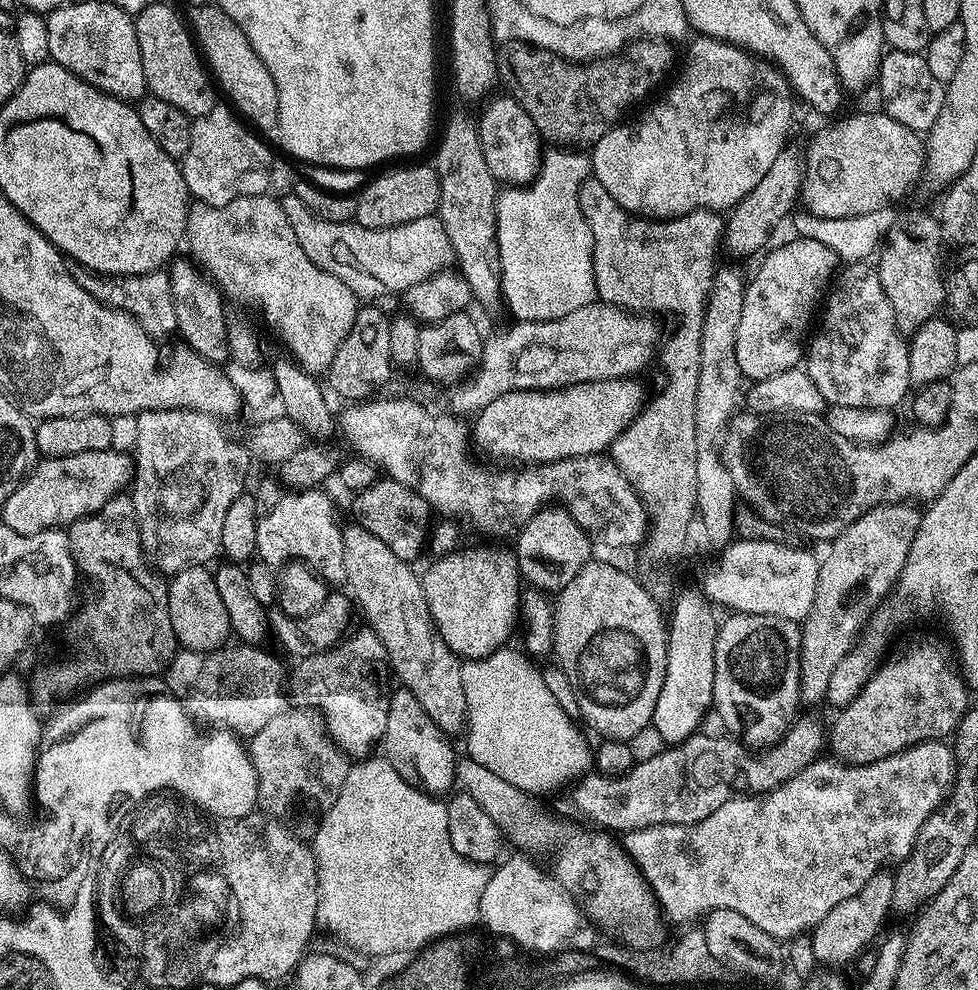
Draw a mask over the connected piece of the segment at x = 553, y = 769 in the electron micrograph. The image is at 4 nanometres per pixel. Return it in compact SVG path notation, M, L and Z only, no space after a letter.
M503 646L489 656L477 660L465 659L460 665L462 670L462 694L466 694L466 737L468 736L467 755L474 762L482 762L486 770L518 786L523 792L541 794L550 788L571 785L589 771L594 756L590 744L575 728L574 720L563 713L562 707L554 700L554 694L546 686L541 671L537 670L522 656Z

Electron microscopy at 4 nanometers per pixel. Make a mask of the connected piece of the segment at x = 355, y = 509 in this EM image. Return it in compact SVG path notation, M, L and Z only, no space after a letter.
M377 478L373 484L355 493L351 499L352 516L356 519L353 521L359 527L365 528L374 538L378 538L390 550L394 550L398 558L409 562L415 561L420 547L423 544L425 547L426 544L426 529L429 527L428 515L430 515L428 503L416 493L415 488L402 486L402 482L397 480Z

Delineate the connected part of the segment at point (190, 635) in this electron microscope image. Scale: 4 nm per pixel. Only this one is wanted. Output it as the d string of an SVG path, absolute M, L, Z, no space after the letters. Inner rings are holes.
M191 564L168 580L168 609L170 626L174 626L176 642L181 649L189 648L192 652L207 654L229 643L232 632L230 618L218 595L218 586L214 586L212 572L205 565Z

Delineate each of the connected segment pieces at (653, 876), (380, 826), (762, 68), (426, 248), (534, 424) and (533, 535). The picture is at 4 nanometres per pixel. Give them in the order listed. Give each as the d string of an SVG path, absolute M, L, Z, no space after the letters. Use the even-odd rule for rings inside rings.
M923 740L921 744L916 744L912 748L903 748L898 754L890 754L878 762L870 762L869 764L846 764L844 761L835 758L827 758L828 760L824 759L825 758L817 758L814 762L810 762L810 766L806 766L798 774L794 774L794 778L790 778L785 784L779 784L774 790L770 790L763 794L735 796L732 800L722 802L722 806L718 806L718 810L714 810L714 814L710 814L706 818L702 818L693 824L659 824L658 826L650 826L649 828L643 828L642 830L623 833L623 851L630 857L631 863L642 873L644 880L647 881L649 889L654 893L655 903L662 909L663 915L668 915L676 924L688 924L691 920L697 919L696 921L699 921L701 917L711 912L713 908L717 908L718 910L734 910L738 914L742 914L742 918L754 922L754 926L758 926L758 930L770 934L778 942L791 941L793 938L815 928L817 918L830 914L830 910L834 910L834 906L838 906L838 902L846 902L846 898L852 898L854 894L858 894L858 890L862 890L862 886L866 886L866 882L870 882L870 878L874 878L881 869L883 869L880 867L882 867L884 863L893 863L892 865L895 865L897 862L907 858L912 852L914 842L918 838L918 834L922 830L926 818L930 818L930 814L934 814L939 810L941 804L948 799L948 794L952 791L952 783L956 780L956 759L954 758L951 747L949 747L947 743L938 740Z
M376 754L371 758L360 758L349 767L346 782L342 782L342 790L330 806L310 840L312 853L316 856L316 873L318 874L318 908L316 910L316 923L321 929L325 928L332 936L337 936L344 944L349 944L356 952L365 952L368 956L396 956L399 952L419 953L429 947L433 942L445 938L455 937L456 932L477 923L480 911L482 890L486 890L486 882L490 875L489 869L482 864L475 864L462 858L450 846L450 834L446 830L447 803L435 795L423 792L412 784L407 784L394 770L394 766L383 755Z
M697 35L695 39L696 41L689 46L688 53L684 56L684 69L677 74L676 81L668 88L668 93L657 104L650 105L637 120L632 120L629 124L624 124L625 122L613 124L611 128L606 130L606 134L602 134L602 138L598 138L595 144L591 145L591 175L598 182L602 182L602 186L606 186L610 198L614 198L614 202L618 202L618 206L622 206L634 216L671 218L685 216L699 208L709 208L711 212L718 213L731 210L740 200L746 198L750 194L750 190L753 190L754 186L757 186L758 182L765 177L768 164L774 162L774 158L777 158L779 152L789 143L788 127L792 124L794 93L784 73L771 60L753 56L745 48L728 44L724 40L716 40L712 36Z
M291 194L285 196L280 205L298 238L298 246L306 250L306 258L310 258L314 266L346 282L357 298L388 296L391 292L403 294L410 286L422 282L422 278L443 272L453 263L452 247L448 245L439 215L414 218L414 222L406 222L402 226L363 228L355 222L326 222L310 214L302 198Z
M617 378L614 380L591 380L588 384L572 384L568 388L551 390L518 390L494 398L490 406L475 413L470 424L470 440L480 452L493 456L500 462L511 462L516 466L549 464L555 460L565 460L575 456L604 454L612 443L624 432L626 426L635 418L646 403L644 388L636 378Z
M563 506L541 508L519 529L516 538L514 551L521 577L527 583L529 580L533 589L548 594L559 593L570 582L570 578L574 578L574 574L578 574L578 570L582 570L582 566L586 566L594 556L592 541Z

